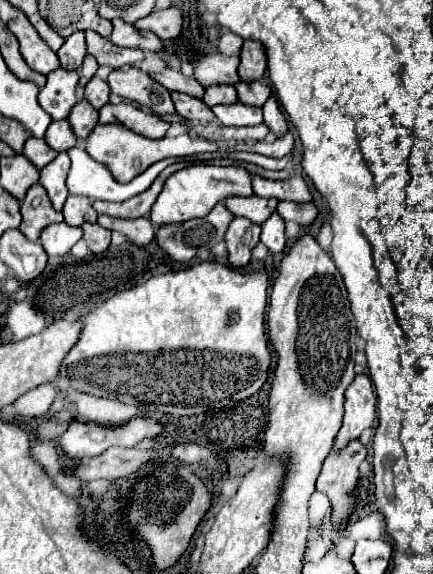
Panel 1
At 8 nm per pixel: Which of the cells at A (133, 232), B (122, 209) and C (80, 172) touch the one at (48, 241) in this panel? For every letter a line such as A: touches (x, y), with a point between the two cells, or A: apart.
A: apart
B: apart
C: apart

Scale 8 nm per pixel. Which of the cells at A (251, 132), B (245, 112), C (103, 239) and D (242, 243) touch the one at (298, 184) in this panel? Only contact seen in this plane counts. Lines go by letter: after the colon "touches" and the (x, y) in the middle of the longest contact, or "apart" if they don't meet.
A: apart
B: apart
C: apart
D: apart

